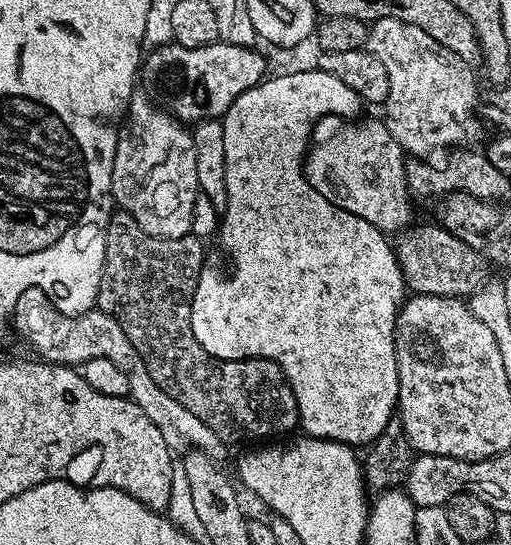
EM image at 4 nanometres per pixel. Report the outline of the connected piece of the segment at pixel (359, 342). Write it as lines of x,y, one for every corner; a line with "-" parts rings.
318,69
312,71
291,71
288,75
279,75
276,79
264,78
263,82
251,87
223,114
223,128
225,129
225,189
227,190
227,207
221,213
217,240
219,247
225,254
231,255
231,263
235,268
226,275
217,264
208,262
201,269
197,289
193,293
191,302
191,328
193,337
201,349
210,355
216,354
215,347
235,347
233,351
236,359
268,359
273,361
285,373
287,384
293,389
299,422
302,430
308,436
317,439
331,439
335,443
364,443
370,445
385,429
385,425
396,414
399,402
399,374
397,373
397,357
395,356
395,318
405,298
405,284
403,270
399,268
399,258
395,256
395,249
384,232
378,231
369,221
357,217
348,211
334,207
317,189
309,185
305,174
305,156
313,138
311,130
315,122
322,115
344,115
344,120
351,121
361,108
361,100
345,81
333,77
333,73
325,73

